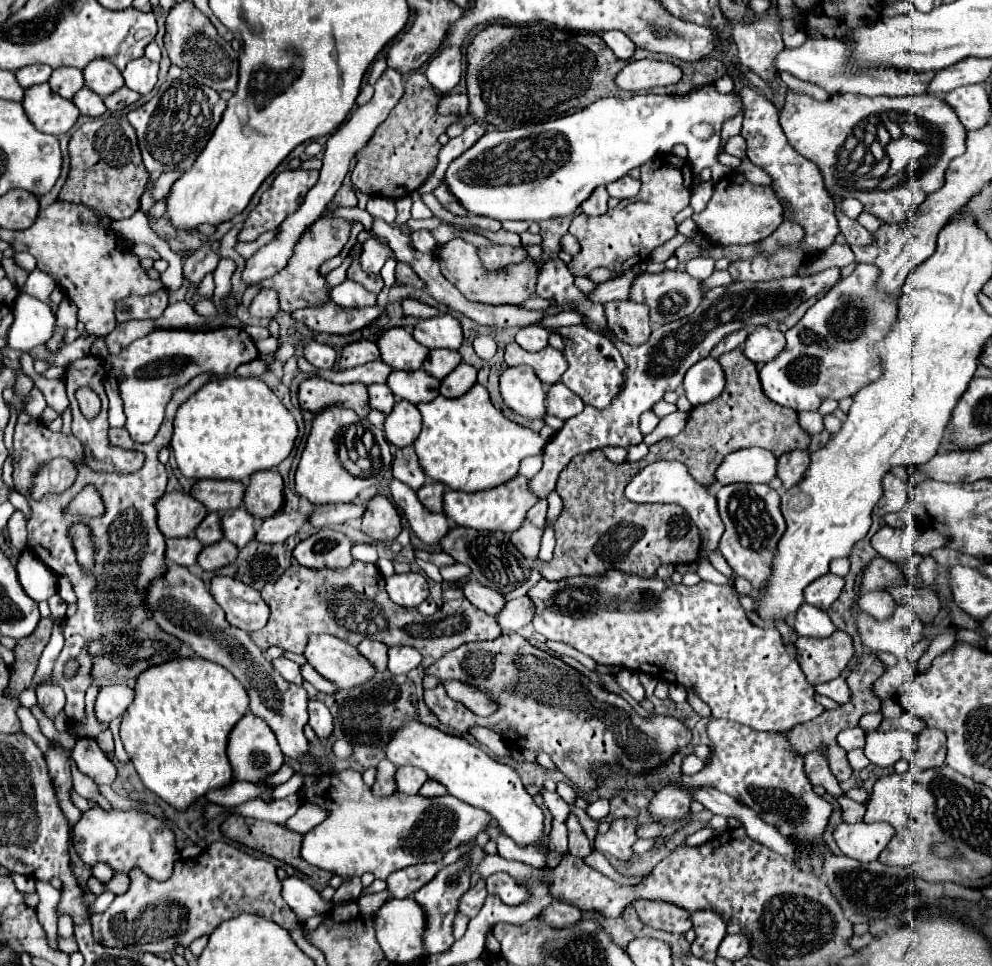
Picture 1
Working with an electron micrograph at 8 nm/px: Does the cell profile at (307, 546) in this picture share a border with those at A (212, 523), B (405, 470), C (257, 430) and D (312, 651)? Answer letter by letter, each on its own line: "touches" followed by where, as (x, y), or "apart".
A: apart
B: apart
C: apart
D: apart

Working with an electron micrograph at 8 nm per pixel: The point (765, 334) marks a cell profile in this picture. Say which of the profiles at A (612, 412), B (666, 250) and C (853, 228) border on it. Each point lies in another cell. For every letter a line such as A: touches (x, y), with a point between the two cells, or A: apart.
A: touches (761, 325)
B: apart
C: apart

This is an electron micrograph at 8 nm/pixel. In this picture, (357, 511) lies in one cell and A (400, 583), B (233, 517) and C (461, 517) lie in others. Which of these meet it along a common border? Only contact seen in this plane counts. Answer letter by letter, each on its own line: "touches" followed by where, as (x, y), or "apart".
A: apart
B: apart
C: apart

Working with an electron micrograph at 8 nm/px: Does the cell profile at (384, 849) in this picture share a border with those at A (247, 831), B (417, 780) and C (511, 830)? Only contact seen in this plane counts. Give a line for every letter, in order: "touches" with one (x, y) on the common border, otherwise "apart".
A: touches (306, 860)
B: touches (405, 793)
C: touches (471, 805)

